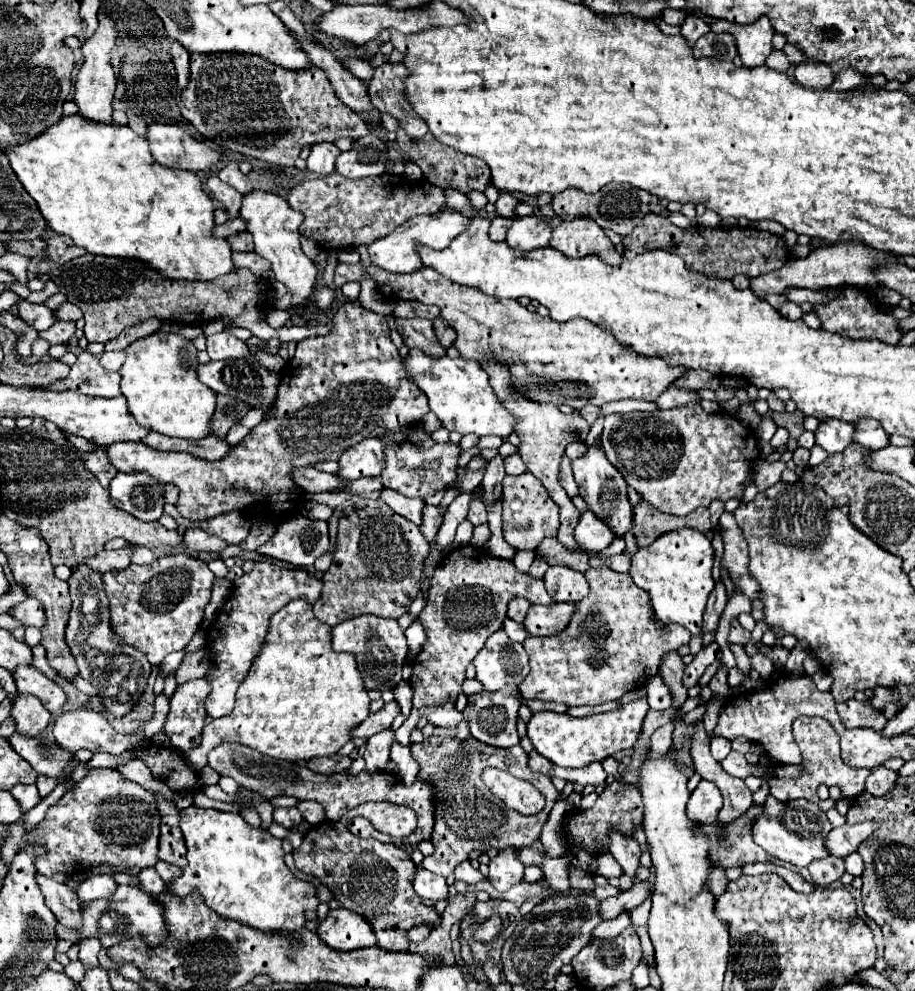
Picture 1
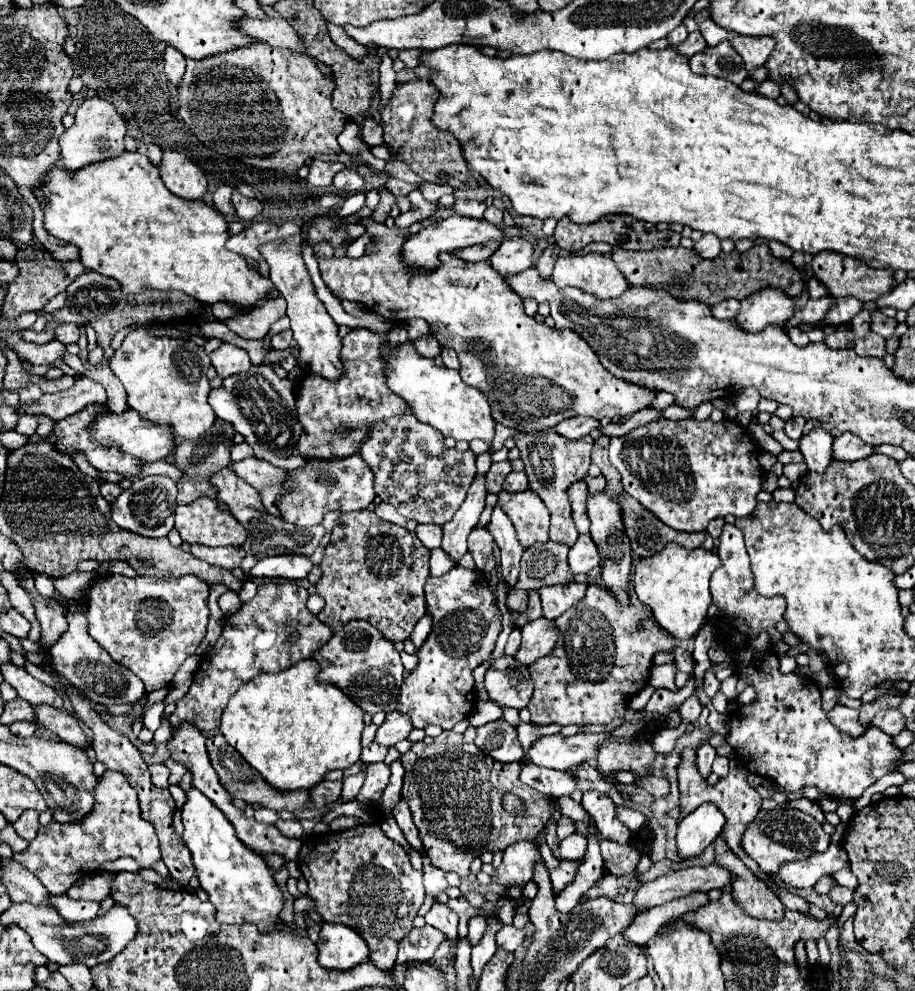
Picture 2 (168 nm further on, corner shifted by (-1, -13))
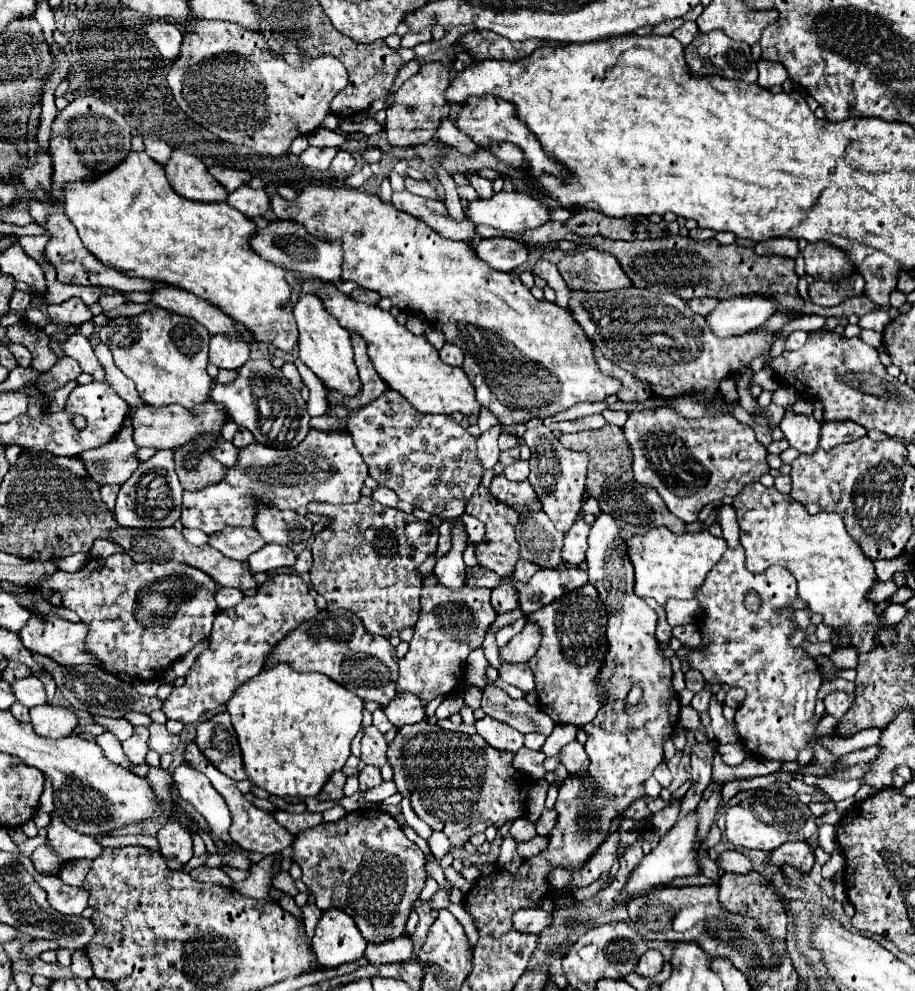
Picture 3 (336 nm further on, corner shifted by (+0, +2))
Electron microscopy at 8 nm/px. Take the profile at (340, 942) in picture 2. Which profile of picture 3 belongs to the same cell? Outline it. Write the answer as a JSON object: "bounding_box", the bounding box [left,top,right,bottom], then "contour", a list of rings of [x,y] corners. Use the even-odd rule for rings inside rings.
{"bounding_box":[313,909,367,969],"contour":[[[329,909],[321,913],[315,927],[315,937],[313,937],[313,953],[321,969],[335,969],[345,963],[355,963],[363,957],[365,947],[367,947],[367,941],[361,937],[359,929],[355,927],[355,921],[347,913],[341,913],[341,909]]]}

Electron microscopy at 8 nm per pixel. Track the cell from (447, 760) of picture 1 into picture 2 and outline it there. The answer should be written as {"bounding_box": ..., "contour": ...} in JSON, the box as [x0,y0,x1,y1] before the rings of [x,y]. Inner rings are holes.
{"bounding_box":[402,744,554,876],"contour":[[[412,744],[412,750],[402,756],[406,768],[402,798],[412,810],[426,856],[434,868],[468,876],[470,864],[484,852],[504,852],[516,842],[532,842],[540,828],[546,826],[554,812],[550,796],[538,796],[518,780],[520,762],[502,764],[490,760],[474,744]],[[502,792],[514,792],[526,804],[524,820],[502,820]]]}

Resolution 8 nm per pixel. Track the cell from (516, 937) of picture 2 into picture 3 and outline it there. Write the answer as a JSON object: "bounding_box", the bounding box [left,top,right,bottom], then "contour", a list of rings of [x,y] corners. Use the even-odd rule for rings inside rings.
{"bounding_box":[513,909,553,935],"contour":[[[521,909],[513,915],[513,925],[519,933],[539,935],[551,923],[553,923],[553,913],[543,909]]]}

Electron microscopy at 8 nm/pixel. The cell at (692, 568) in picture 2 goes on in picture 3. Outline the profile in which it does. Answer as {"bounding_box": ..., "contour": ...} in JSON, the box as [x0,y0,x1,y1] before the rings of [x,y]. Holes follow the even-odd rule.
{"bounding_box":[627,527,725,605],"contour":[[[653,527],[645,535],[633,535],[627,539],[627,555],[635,569],[635,595],[653,597],[659,605],[665,605],[669,597],[693,599],[705,575],[723,557],[725,549],[725,539],[709,531],[675,535],[665,527]]]}

